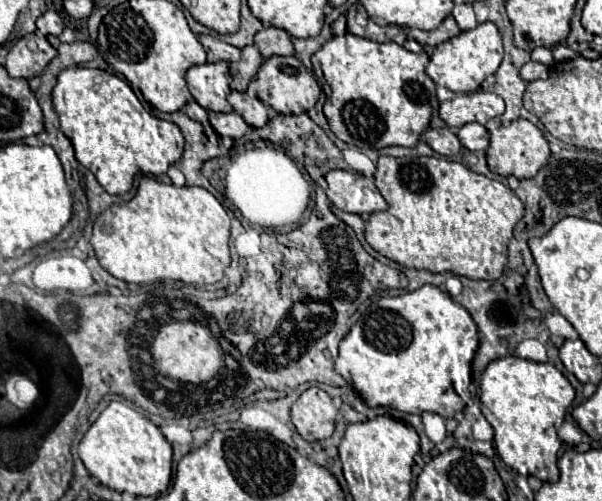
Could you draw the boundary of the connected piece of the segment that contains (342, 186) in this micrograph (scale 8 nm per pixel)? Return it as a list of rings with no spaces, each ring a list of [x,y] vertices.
[[[332,170],[326,174],[328,200],[352,214],[372,214],[378,210],[386,210],[388,204],[374,186],[374,182],[358,172],[346,172],[346,170]]]

